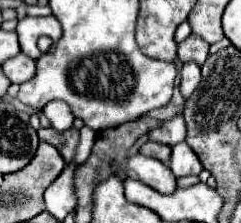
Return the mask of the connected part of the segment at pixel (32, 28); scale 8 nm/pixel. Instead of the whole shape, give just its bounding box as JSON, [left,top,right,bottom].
[16,16,62,60]

